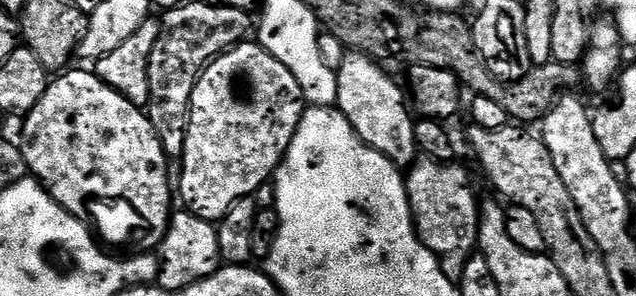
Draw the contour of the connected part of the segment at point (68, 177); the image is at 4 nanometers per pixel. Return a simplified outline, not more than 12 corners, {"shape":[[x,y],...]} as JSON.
{"shape":[[71,68],[22,119],[28,171],[108,247],[154,251],[173,178],[150,118]]}

